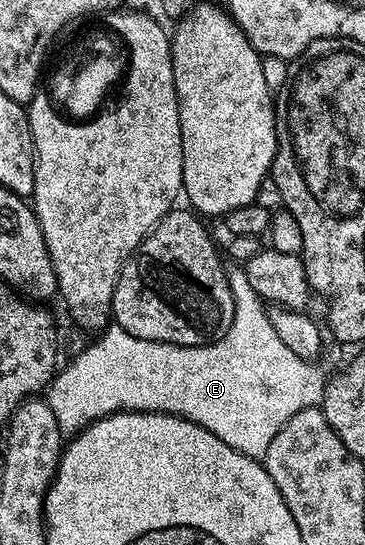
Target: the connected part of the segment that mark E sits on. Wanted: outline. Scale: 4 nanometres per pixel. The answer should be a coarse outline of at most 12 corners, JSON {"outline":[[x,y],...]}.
{"outline":[[245,265],[210,346],[110,324],[50,379],[63,435],[176,414],[249,458],[318,406]]}

